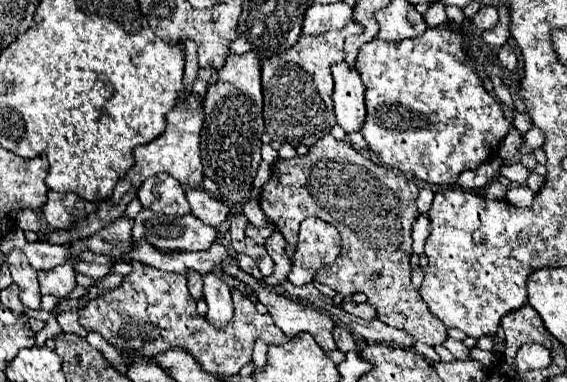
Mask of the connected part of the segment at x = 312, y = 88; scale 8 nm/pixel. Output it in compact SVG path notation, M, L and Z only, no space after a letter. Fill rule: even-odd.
M350 21L346 27L324 35L300 35L298 43L286 53L262 61L264 123L266 133L274 141L290 143L294 147L312 147L318 139L328 135L332 127L336 127L330 65L344 59L344 39L358 35L360 31L362 27L356 21Z

